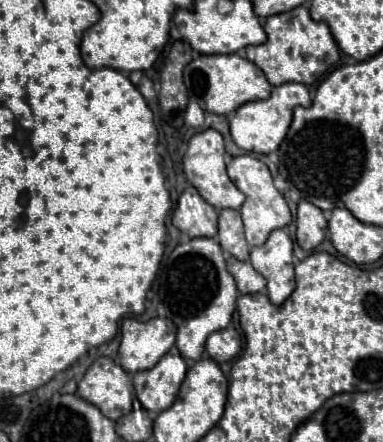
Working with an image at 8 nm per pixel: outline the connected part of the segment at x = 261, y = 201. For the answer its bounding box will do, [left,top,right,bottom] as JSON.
[228,154,292,246]

